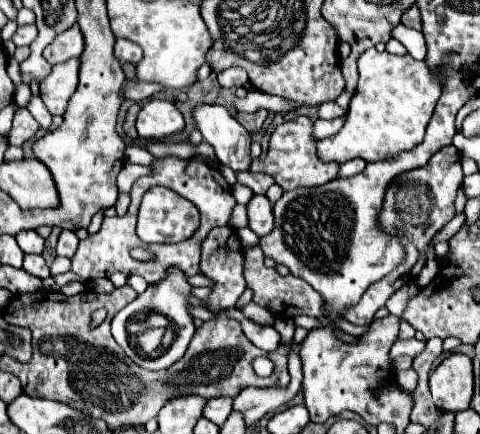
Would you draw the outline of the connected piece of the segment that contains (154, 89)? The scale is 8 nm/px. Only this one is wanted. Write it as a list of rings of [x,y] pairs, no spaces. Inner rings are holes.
[[[122,64],[122,70],[126,76],[127,87],[125,98],[132,102],[140,102],[146,98],[152,98],[160,92],[164,92],[164,86],[154,82],[136,82],[136,66],[134,64]]]

